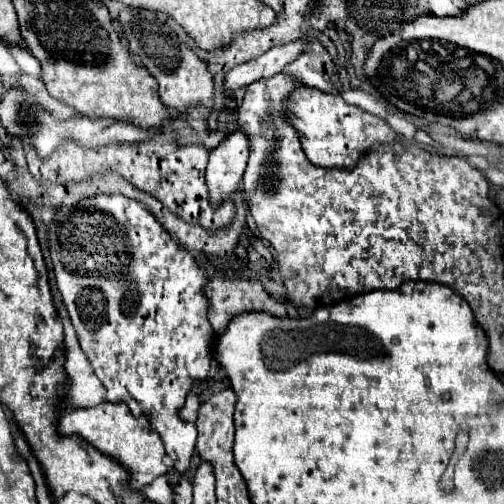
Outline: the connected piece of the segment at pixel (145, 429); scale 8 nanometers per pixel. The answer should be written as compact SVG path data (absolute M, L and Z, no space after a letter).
M101 402L93 408L75 408L71 412L65 412L59 420L59 432L81 434L89 444L97 446L97 450L127 466L131 472L131 486L135 490L141 490L143 486L151 484L157 476L167 474L167 466L163 464L165 448L161 444L159 434L151 430L149 418L145 414L133 416L131 410L125 408L125 404Z

